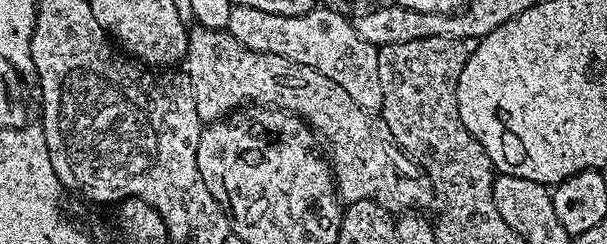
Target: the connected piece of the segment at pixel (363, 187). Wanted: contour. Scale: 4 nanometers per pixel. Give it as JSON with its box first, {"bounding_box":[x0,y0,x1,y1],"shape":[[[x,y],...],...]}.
{"bounding_box":[186,23,433,211],"shape":[[[196,23],[188,30],[186,72],[194,87],[194,107],[198,107],[198,119],[201,123],[227,118],[231,109],[236,109],[247,101],[257,101],[257,106],[292,113],[315,130],[322,141],[324,136],[324,141],[328,144],[326,153],[330,158],[336,191],[345,202],[373,201],[389,211],[424,211],[427,205],[429,208],[433,204],[430,179],[415,161],[400,150],[400,144],[396,142],[394,135],[390,135],[390,127],[386,127],[379,116],[358,107],[358,103],[350,99],[349,93],[338,87],[334,79],[326,79],[322,71],[314,71],[314,67],[306,67],[306,63],[294,63],[294,59],[286,59],[282,55],[255,53],[238,43],[238,39],[231,37],[224,29],[208,29]]]}

